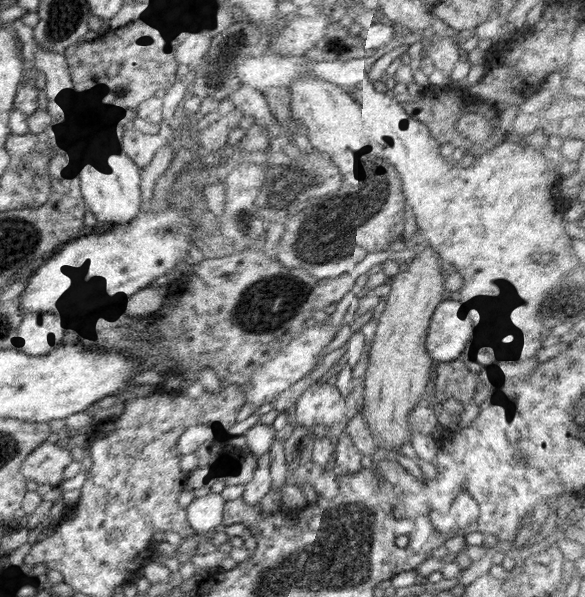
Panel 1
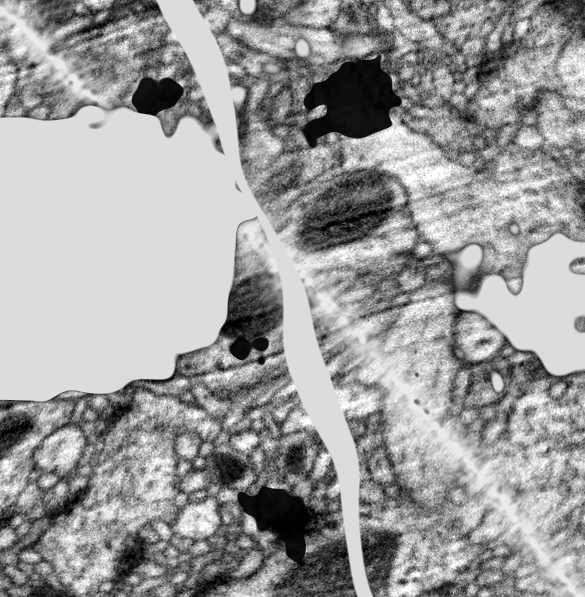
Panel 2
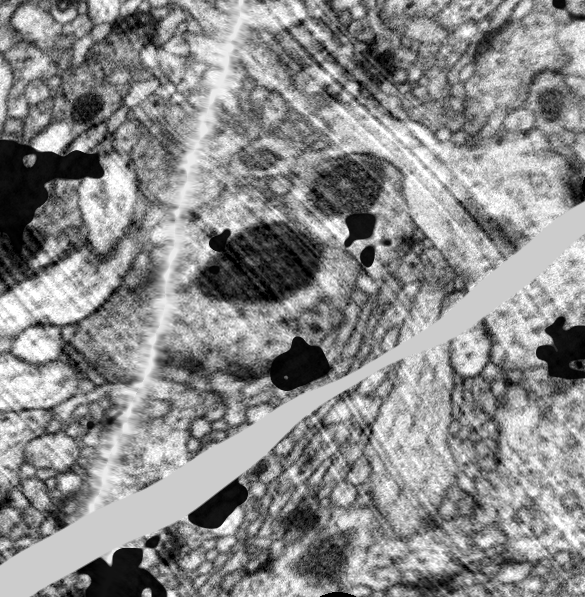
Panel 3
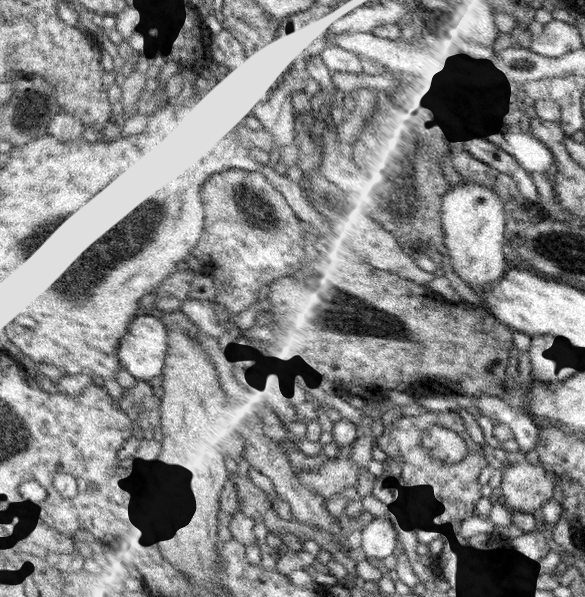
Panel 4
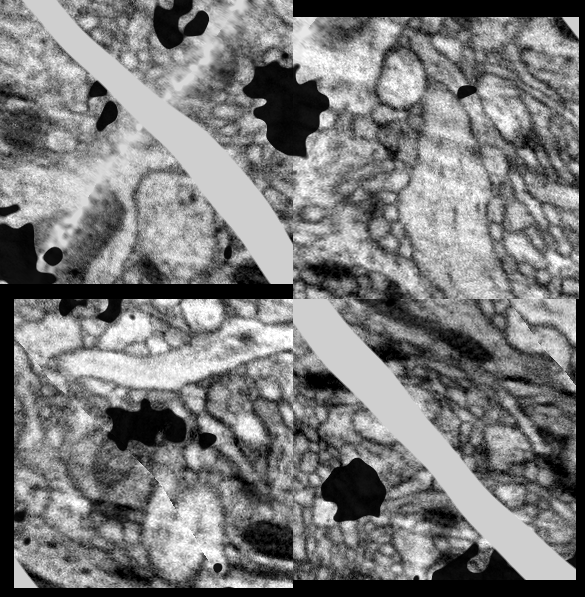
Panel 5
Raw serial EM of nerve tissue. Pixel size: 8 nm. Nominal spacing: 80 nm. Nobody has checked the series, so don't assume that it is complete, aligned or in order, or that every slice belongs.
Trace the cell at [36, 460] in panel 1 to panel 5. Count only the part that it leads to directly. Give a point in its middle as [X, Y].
[506, 448]

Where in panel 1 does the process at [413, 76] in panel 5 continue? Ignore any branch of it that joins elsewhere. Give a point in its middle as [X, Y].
[450, 327]

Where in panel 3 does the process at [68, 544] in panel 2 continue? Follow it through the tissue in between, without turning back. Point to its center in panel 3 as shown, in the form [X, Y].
[147, 450]

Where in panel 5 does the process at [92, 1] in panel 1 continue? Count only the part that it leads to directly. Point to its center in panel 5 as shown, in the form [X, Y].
[201, 308]

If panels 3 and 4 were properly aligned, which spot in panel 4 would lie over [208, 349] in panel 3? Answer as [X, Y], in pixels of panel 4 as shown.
[394, 373]

